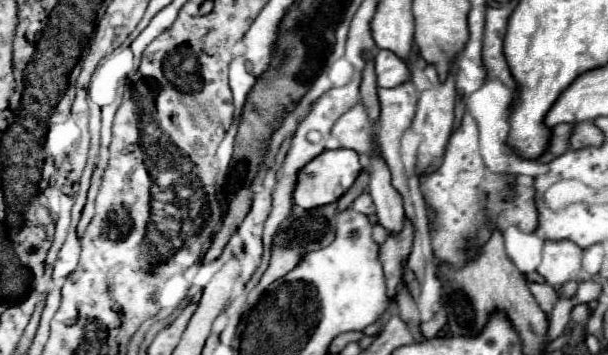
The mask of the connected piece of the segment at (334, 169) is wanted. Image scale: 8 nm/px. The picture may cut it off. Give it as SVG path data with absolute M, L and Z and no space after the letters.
M333 149L333 151L323 151L319 157L315 157L311 163L307 163L301 171L299 171L299 179L297 179L297 189L295 189L295 205L303 207L303 209L313 209L319 205L327 205L327 203L335 203L357 179L357 175L361 173L361 163L359 163L359 155L353 149Z

